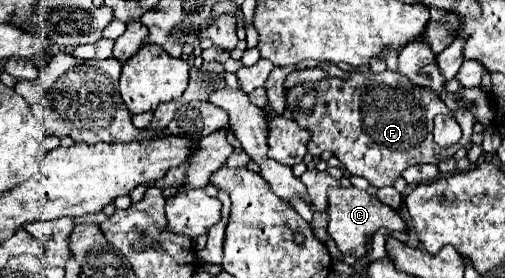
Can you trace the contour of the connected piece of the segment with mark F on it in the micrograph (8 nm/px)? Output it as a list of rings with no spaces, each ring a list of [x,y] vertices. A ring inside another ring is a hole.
[[[353,70],[347,80],[331,76],[321,82],[299,84],[287,94],[287,104],[293,120],[311,132],[307,144],[311,156],[317,158],[321,152],[333,152],[353,176],[361,176],[377,188],[391,186],[409,166],[423,162],[437,164],[451,158],[459,148],[469,144],[469,136],[473,134],[473,130],[463,130],[463,138],[455,146],[439,148],[433,142],[433,116],[447,114],[447,106],[433,90],[413,86],[405,76],[391,70],[381,74]],[[313,88],[317,90],[317,106],[311,114],[305,114],[297,102]]]

